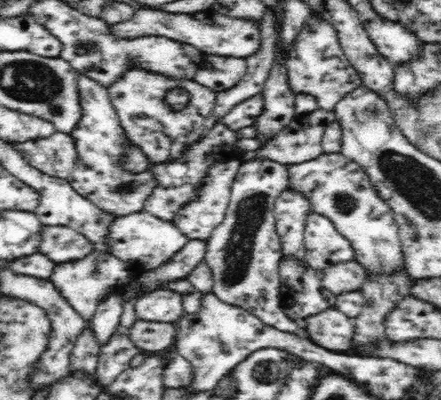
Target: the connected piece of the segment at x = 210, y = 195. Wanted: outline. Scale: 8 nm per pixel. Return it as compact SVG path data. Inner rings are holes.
M241 159L228 160L226 163L215 164L212 173L208 173L205 177L205 183L197 187L197 194L188 203L185 203L174 216L171 221L186 237L190 240L198 239L207 241L220 223L224 221L228 203L230 203L230 189L234 179L236 179L237 171L241 167Z

